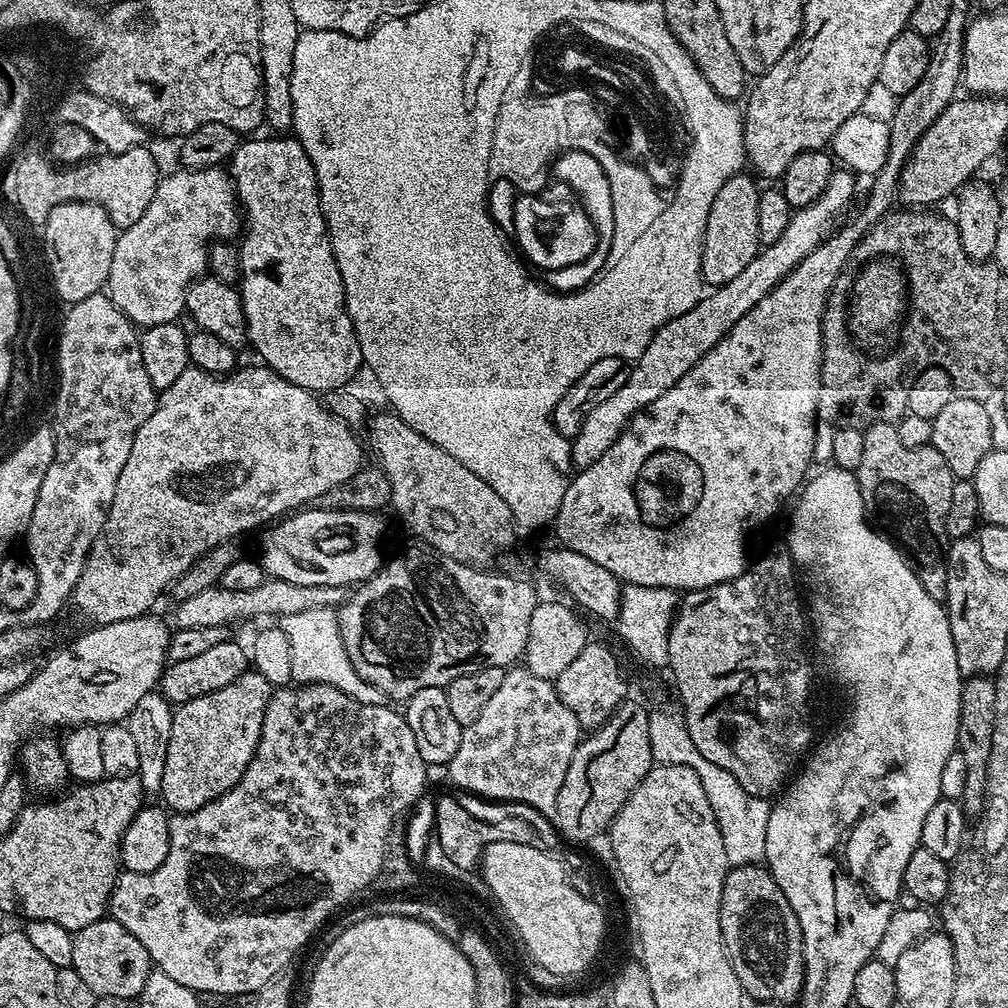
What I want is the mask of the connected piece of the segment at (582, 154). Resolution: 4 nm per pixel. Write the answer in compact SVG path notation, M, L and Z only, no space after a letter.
M574 148L567 149L558 154L556 159L553 160L550 170L555 179L557 177L580 196L581 201L579 200L579 203L593 222L597 234L597 242L593 253L586 259L565 268L543 271L542 282L545 287L551 289L553 292L579 292L581 289L588 287L599 276L612 248L612 240L614 238L614 210L610 184L608 184L608 176L606 176L602 166L600 166L595 153L591 151L588 153L584 150L574 150Z

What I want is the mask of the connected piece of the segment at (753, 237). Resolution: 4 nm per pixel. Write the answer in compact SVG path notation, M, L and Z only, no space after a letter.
M745 174L731 176L714 194L714 206L710 206L710 218L706 218L706 230L700 255L700 274L703 283L719 286L738 278L746 266L756 257L762 245L758 238L758 198L761 189Z

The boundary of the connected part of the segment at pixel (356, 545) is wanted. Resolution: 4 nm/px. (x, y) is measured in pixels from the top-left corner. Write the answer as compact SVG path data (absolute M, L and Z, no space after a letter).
M308 506L293 511L287 518L273 523L267 529L269 532L261 538L258 553L260 565L271 579L294 582L298 586L343 589L347 589L348 584L359 586L382 567L382 517L380 512L346 512L342 508L323 506Z

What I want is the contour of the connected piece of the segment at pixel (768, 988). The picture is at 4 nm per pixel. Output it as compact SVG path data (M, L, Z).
M729 867L722 886L720 925L724 948L745 997L791 1005L804 985L802 930L790 902L786 902L786 894L782 894L767 867Z

